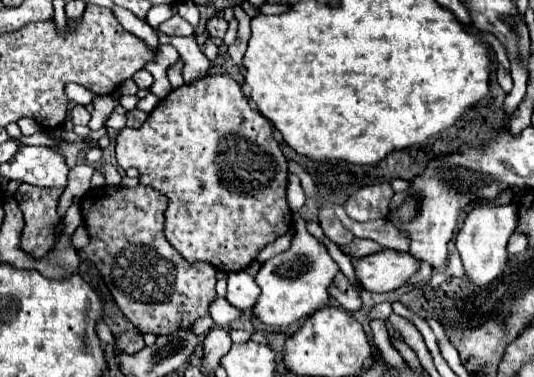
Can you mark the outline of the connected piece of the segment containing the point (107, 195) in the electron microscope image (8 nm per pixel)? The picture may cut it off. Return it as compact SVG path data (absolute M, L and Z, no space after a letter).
M95 187L89 189L81 197L81 215L83 225L89 233L89 245L79 249L77 255L83 261L93 263L107 289L111 291L113 299L121 307L123 315L141 331L141 333L153 333L153 335L169 335L179 329L189 329L195 319L205 317L209 313L209 303L217 297L215 293L215 275L217 269L207 263L191 265L187 263L165 239L163 235L163 221L165 221L165 207L167 197L163 193L157 193L151 187Z

